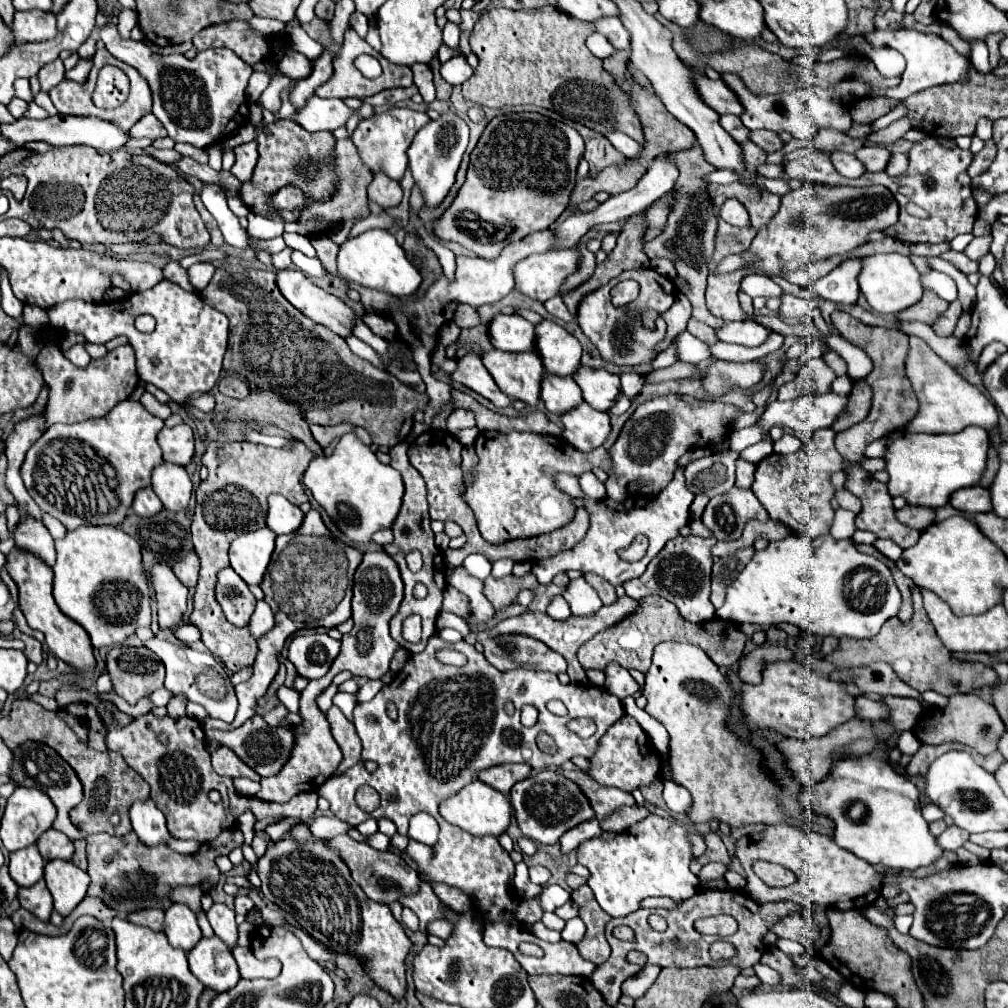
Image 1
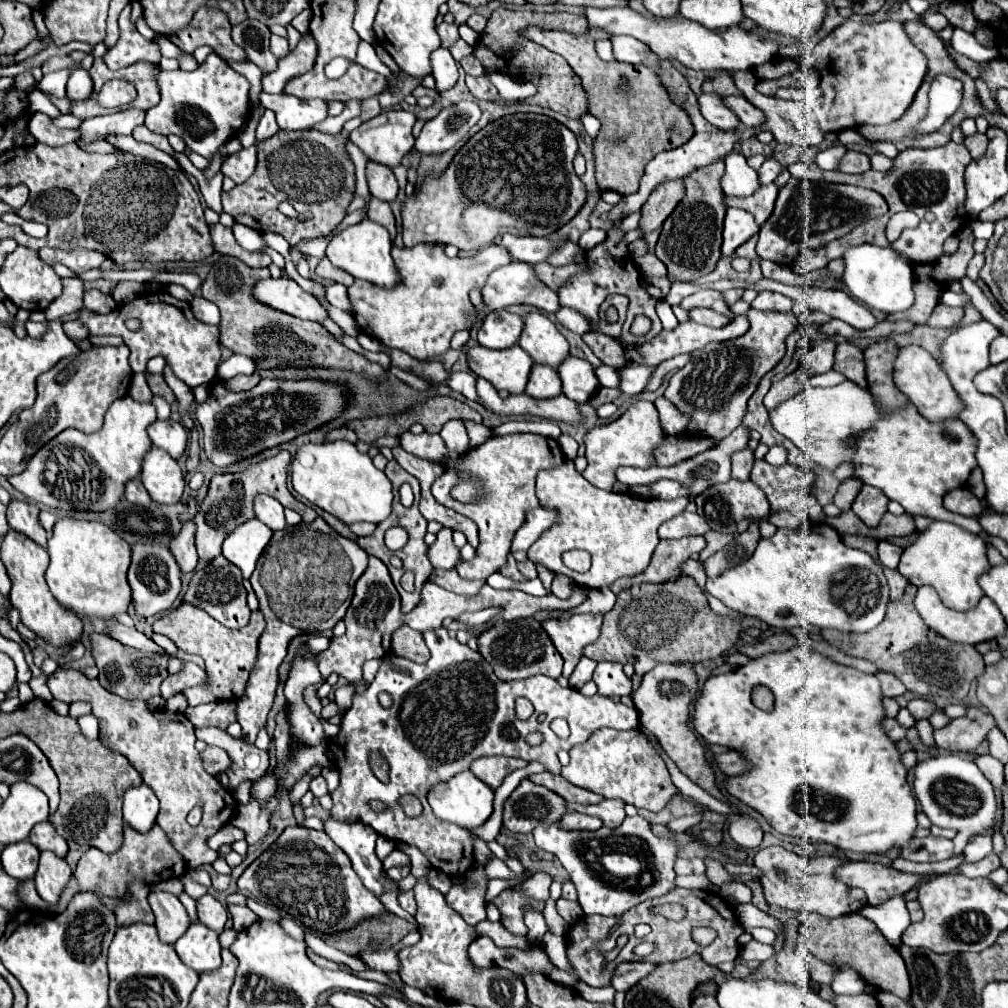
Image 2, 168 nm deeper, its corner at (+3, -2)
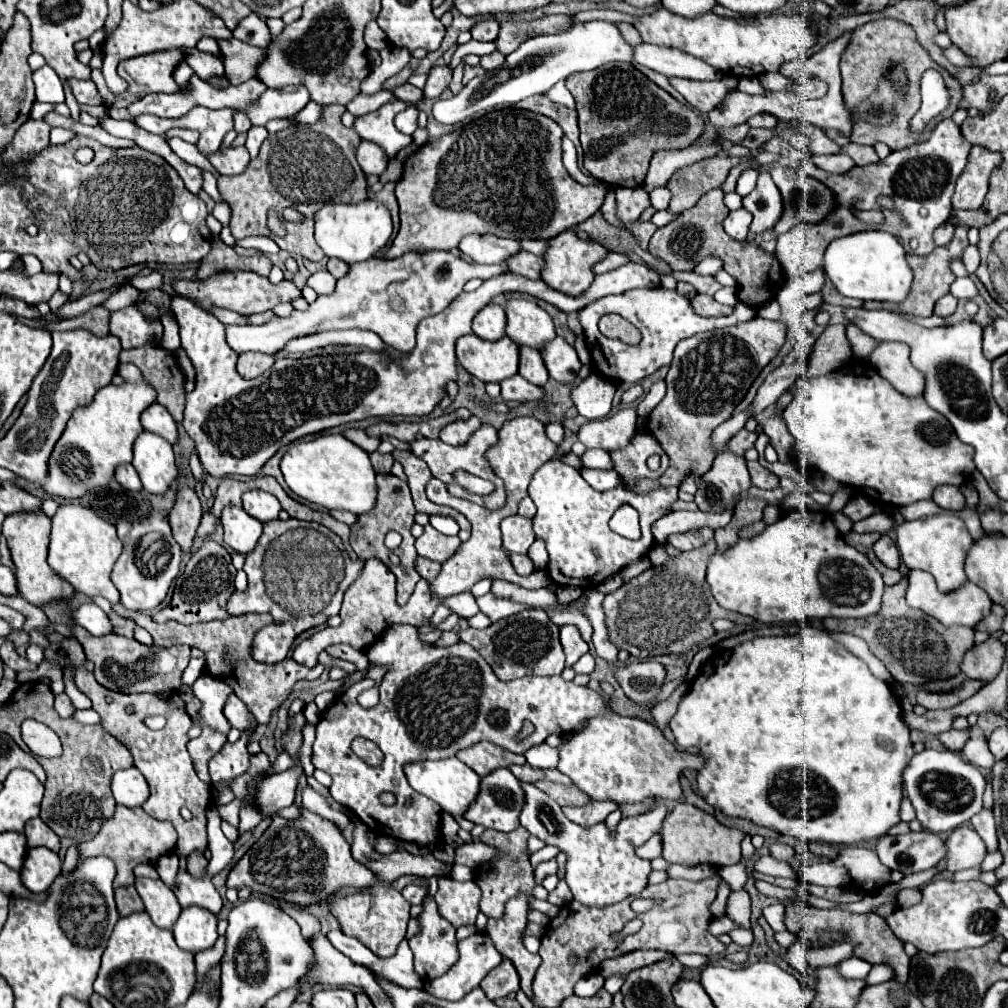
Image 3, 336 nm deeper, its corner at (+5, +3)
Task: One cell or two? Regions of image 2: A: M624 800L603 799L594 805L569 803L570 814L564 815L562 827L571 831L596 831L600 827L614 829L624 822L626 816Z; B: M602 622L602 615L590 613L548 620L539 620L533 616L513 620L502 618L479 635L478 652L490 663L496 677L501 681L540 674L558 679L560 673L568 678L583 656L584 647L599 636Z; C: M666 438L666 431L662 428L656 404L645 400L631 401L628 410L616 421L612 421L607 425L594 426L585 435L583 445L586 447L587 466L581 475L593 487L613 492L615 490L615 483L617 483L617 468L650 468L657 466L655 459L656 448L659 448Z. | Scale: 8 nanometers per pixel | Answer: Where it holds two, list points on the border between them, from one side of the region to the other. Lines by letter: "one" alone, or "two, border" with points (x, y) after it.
A: two, border (571, 812), (583, 812), (596, 816), (603, 826)
B: two, border (541, 620), (540, 624), (543, 630), (562, 659), (563, 672)
C: one

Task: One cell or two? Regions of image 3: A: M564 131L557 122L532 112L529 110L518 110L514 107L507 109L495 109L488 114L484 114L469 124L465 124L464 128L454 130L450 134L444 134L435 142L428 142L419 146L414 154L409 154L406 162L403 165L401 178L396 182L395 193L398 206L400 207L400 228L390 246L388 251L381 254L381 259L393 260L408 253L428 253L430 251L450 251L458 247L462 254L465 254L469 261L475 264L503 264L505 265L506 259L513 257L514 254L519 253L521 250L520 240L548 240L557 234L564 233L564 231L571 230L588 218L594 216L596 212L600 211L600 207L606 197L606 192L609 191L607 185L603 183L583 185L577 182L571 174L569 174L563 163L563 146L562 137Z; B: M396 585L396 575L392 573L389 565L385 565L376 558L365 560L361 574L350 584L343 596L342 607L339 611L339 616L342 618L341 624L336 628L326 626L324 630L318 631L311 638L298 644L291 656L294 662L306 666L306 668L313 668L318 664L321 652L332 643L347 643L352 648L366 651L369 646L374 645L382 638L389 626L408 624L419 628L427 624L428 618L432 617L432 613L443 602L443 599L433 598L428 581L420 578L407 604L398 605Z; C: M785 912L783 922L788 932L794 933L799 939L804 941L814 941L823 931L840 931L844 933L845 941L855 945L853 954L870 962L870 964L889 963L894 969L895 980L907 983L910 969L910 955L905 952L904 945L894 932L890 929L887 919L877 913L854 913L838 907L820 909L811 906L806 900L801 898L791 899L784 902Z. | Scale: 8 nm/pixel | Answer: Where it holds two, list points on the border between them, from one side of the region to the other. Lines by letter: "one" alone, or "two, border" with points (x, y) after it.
A: two, border (519, 241), (493, 233), (474, 232), (465, 236), (457, 246)
B: one
C: one

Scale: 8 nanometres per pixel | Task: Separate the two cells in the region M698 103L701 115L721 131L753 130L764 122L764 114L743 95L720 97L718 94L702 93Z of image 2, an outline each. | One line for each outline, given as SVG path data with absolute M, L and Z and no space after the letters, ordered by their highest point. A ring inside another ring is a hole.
M702 93L698 98L698 103L701 115L715 128L721 131L744 129L740 119L726 105L723 105L723 101L718 94Z
M728 95L721 99L723 105L726 105L740 119L744 129L753 130L754 127L760 126L764 122L764 114L743 95Z

